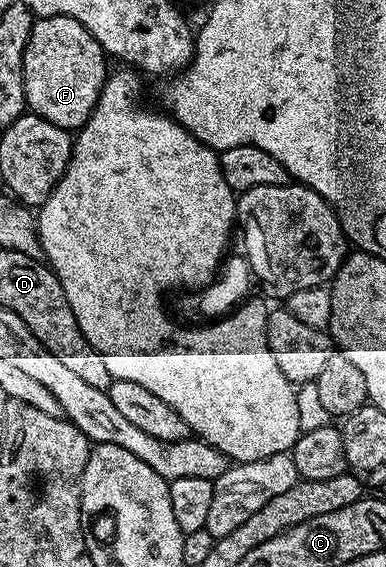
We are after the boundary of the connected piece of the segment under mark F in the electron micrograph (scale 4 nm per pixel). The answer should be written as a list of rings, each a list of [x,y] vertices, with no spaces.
[[[47,17],[37,19],[23,53],[23,77],[25,78],[25,102],[34,115],[41,115],[47,121],[66,129],[79,129],[91,117],[101,96],[107,78],[105,71],[107,56],[95,37],[75,17]]]

